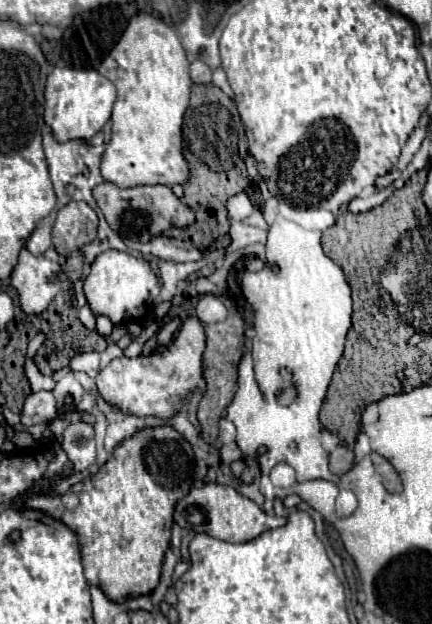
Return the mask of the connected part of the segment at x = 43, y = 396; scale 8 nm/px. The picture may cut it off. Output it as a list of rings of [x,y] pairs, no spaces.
[[[39,391],[31,393],[25,399],[23,413],[21,413],[21,423],[25,427],[35,425],[35,423],[49,423],[57,415],[57,401],[51,391]]]

